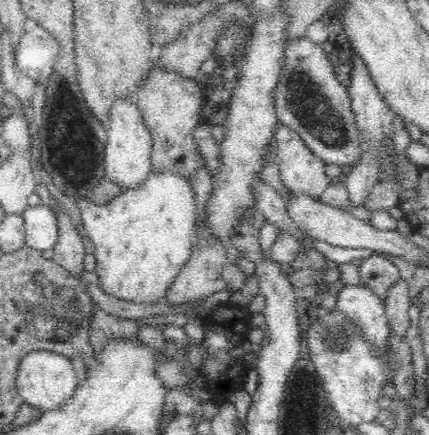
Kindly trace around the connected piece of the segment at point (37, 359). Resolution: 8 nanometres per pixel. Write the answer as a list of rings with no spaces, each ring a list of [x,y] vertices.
[[[44,350],[23,357],[17,370],[15,383],[19,395],[28,407],[46,412],[57,409],[70,399],[76,390],[78,380],[72,361],[68,357]]]

